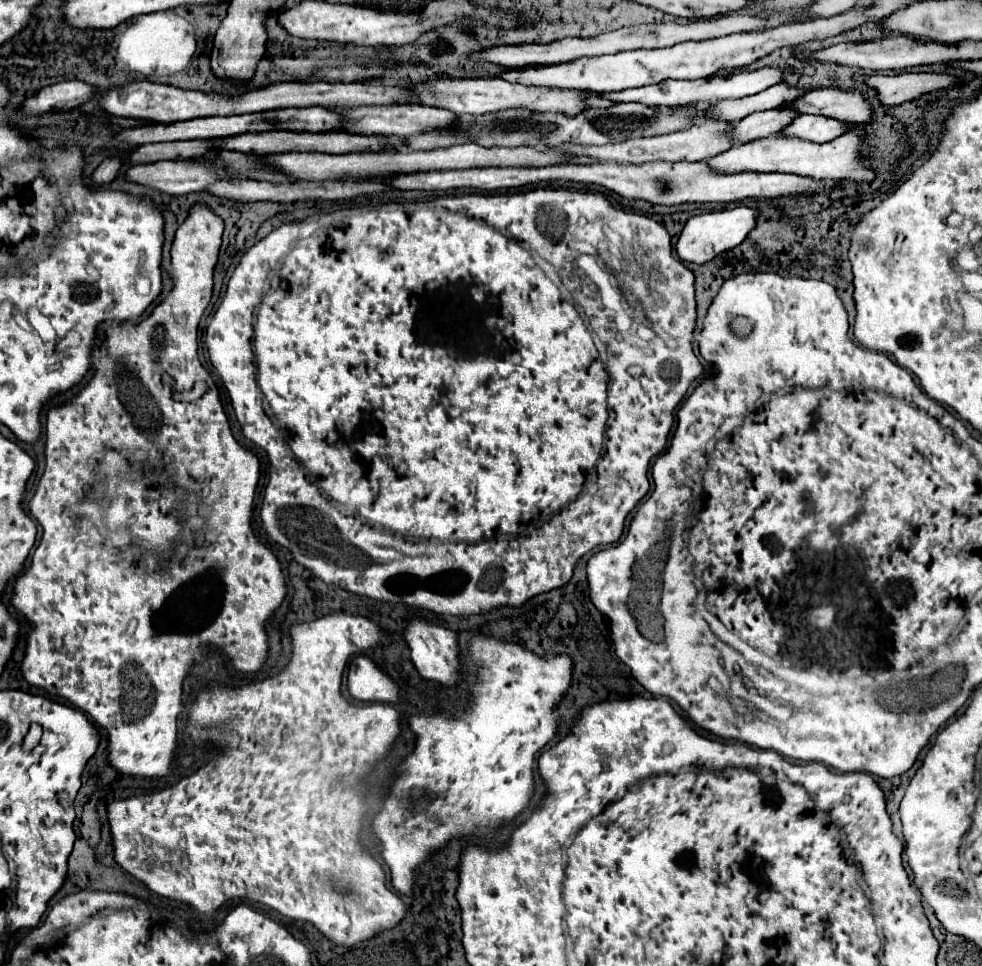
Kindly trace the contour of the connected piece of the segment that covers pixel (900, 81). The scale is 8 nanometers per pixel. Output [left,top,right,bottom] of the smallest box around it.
[864,73,956,105]

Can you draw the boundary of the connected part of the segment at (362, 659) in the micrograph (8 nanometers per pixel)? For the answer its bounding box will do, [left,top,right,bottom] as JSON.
[348,655,398,703]

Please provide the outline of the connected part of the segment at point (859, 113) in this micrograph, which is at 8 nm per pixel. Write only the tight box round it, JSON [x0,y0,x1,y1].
[780,89,872,123]

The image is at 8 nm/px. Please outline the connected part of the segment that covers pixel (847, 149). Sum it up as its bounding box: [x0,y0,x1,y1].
[708,127,876,181]

